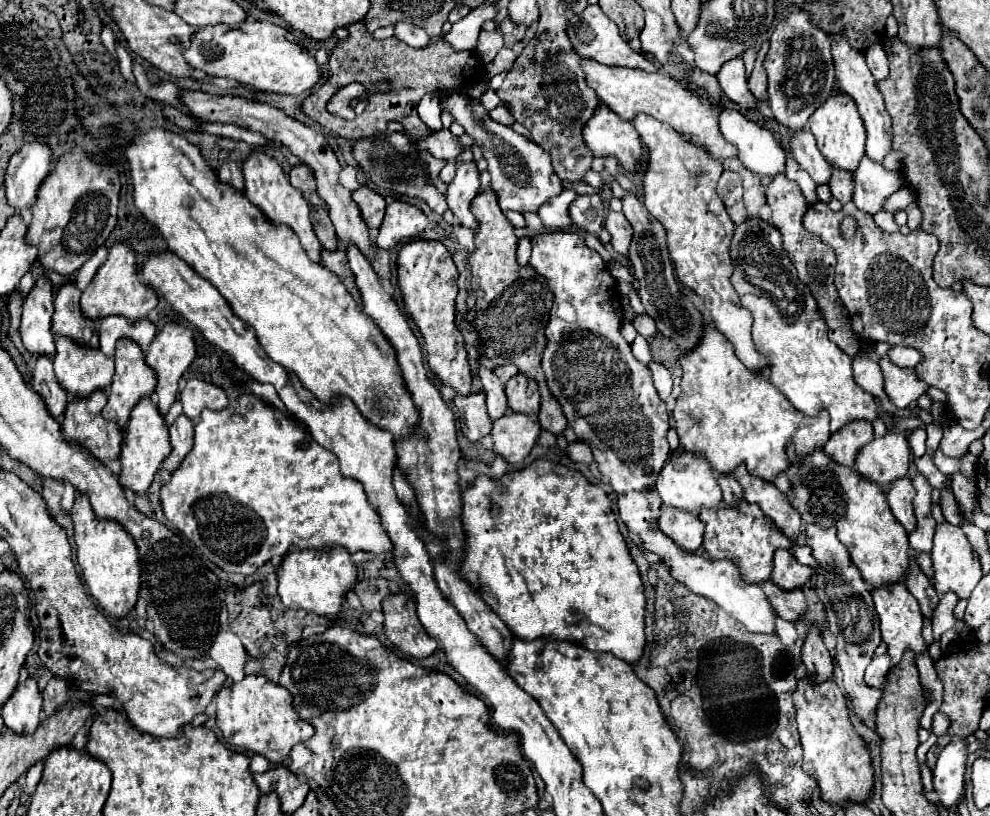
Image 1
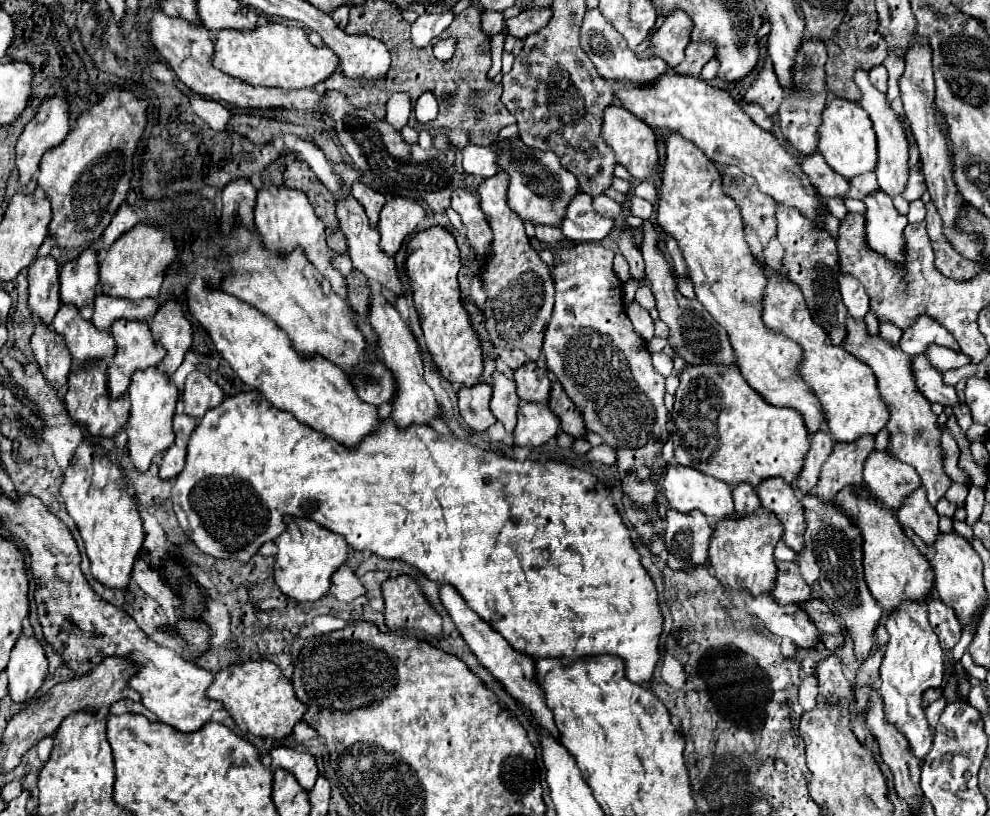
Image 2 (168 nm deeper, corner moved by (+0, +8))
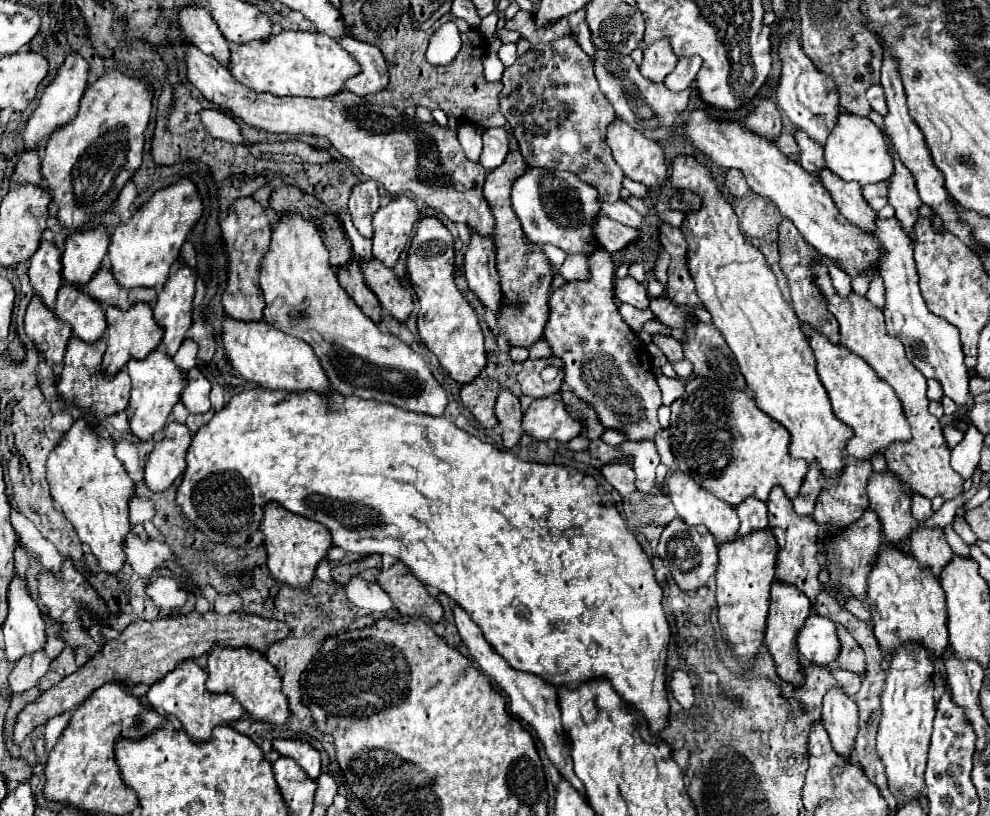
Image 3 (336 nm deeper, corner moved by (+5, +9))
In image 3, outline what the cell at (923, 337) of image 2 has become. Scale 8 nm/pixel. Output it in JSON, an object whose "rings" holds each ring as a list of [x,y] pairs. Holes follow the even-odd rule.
{"rings":[[[876,217],[876,227],[870,231],[872,237],[882,241],[882,249],[886,249],[886,257],[882,257],[880,275],[886,287],[886,329],[890,335],[898,337],[906,347],[908,359],[922,371],[926,379],[936,379],[942,383],[944,395],[950,397],[954,403],[972,405],[972,397],[968,395],[968,369],[964,365],[964,353],[960,347],[958,329],[950,325],[946,319],[932,315],[920,295],[918,287],[918,273],[914,263],[914,245],[908,233],[902,229],[896,217],[880,219]]]}

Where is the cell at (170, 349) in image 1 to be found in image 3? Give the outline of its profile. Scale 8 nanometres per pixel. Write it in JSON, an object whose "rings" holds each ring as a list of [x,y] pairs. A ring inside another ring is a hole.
{"rings":[[[180,267],[168,277],[164,289],[158,293],[154,305],[154,319],[164,329],[164,349],[172,357],[184,341],[192,325],[192,299],[194,299],[196,275],[188,267]]]}

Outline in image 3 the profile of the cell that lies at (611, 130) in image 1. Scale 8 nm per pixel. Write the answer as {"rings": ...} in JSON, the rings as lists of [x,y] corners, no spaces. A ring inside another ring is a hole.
{"rings":[[[614,119],[614,123],[608,125],[606,139],[614,161],[620,165],[626,177],[646,187],[662,185],[668,167],[664,161],[664,151],[656,141],[650,141],[622,119]]]}

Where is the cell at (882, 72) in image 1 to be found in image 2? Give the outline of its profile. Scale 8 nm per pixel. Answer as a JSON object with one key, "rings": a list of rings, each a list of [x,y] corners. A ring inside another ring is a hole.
{"rings":[[[877,66],[875,70],[871,70],[869,80],[879,92],[883,92],[883,94],[887,92],[887,70],[885,70],[885,66]]]}

